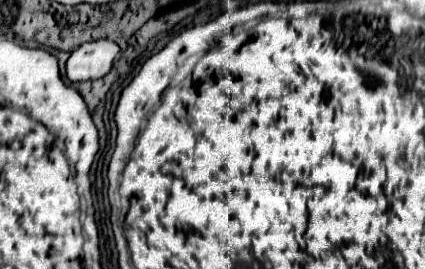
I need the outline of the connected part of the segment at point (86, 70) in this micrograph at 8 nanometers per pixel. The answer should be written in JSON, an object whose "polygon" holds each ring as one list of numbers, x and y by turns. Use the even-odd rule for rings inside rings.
{"polygon":[[108,39,80,45,66,61,66,77,70,81,94,81,104,77,120,55,120,47]]}

